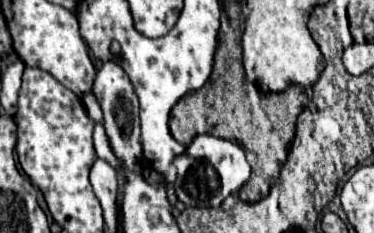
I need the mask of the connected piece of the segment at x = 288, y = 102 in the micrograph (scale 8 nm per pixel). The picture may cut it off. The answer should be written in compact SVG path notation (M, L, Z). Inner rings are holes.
M224 16L220 26L220 38L218 38L220 44L214 56L216 60L214 80L210 80L202 90L196 90L194 94L184 96L172 108L170 130L172 130L172 136L186 146L190 144L192 136L202 134L213 134L240 144L246 152L247 161L252 166L252 176L240 188L240 200L256 202L268 196L270 188L278 180L280 169L288 156L288 147L295 137L298 114L306 108L309 99L306 98L304 89L298 85L290 86L283 92L264 93L259 90L259 93L256 85L245 79L243 63L240 62L242 60L240 36L242 36L242 26L238 30L232 28L230 18ZM234 60L238 60L238 74L234 70ZM188 104L192 104L190 110L188 110Z

